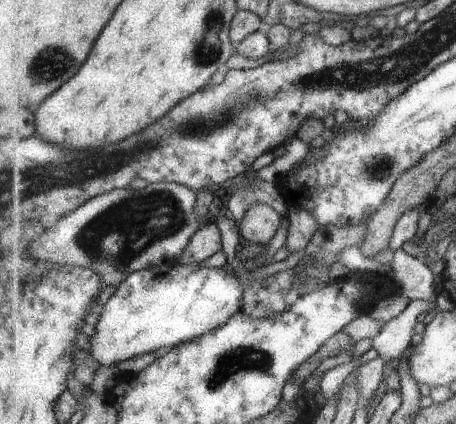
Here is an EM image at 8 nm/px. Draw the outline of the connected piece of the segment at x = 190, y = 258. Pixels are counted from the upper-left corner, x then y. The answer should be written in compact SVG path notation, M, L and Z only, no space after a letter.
M218 223L203 225L191 238L189 246L177 258L181 264L199 264L223 248L221 228Z

